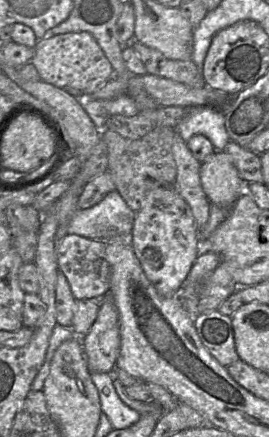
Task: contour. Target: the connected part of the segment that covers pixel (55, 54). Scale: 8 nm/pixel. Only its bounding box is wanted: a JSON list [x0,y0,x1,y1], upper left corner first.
[30,32,114,98]

